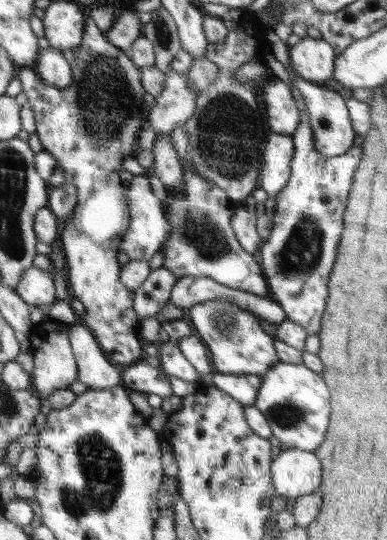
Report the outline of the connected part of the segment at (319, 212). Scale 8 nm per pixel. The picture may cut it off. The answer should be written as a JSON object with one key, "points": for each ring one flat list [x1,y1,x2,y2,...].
{"points":[[294,87,290,90,300,108,299,126,291,135,295,150,291,160,290,179,273,197,276,202,276,207,272,212,274,225,269,238,261,244,257,258,260,261,259,265,266,278,265,282,271,297,283,308,287,319,300,324,309,335,312,335,318,333,322,327,321,319,329,295,327,282,337,256,342,230,344,229,344,212,352,189,354,174,361,162,361,146,353,146,342,157,327,158,327,156,321,156,319,152,315,152,313,140,311,140,312,130,303,97,297,88]]}

